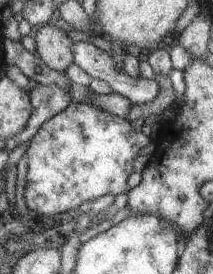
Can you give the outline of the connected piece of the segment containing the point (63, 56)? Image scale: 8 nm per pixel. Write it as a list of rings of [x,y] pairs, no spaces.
[[[52,21],[36,28],[33,37],[36,42],[36,54],[50,68],[57,72],[74,63],[72,38],[59,25]]]

